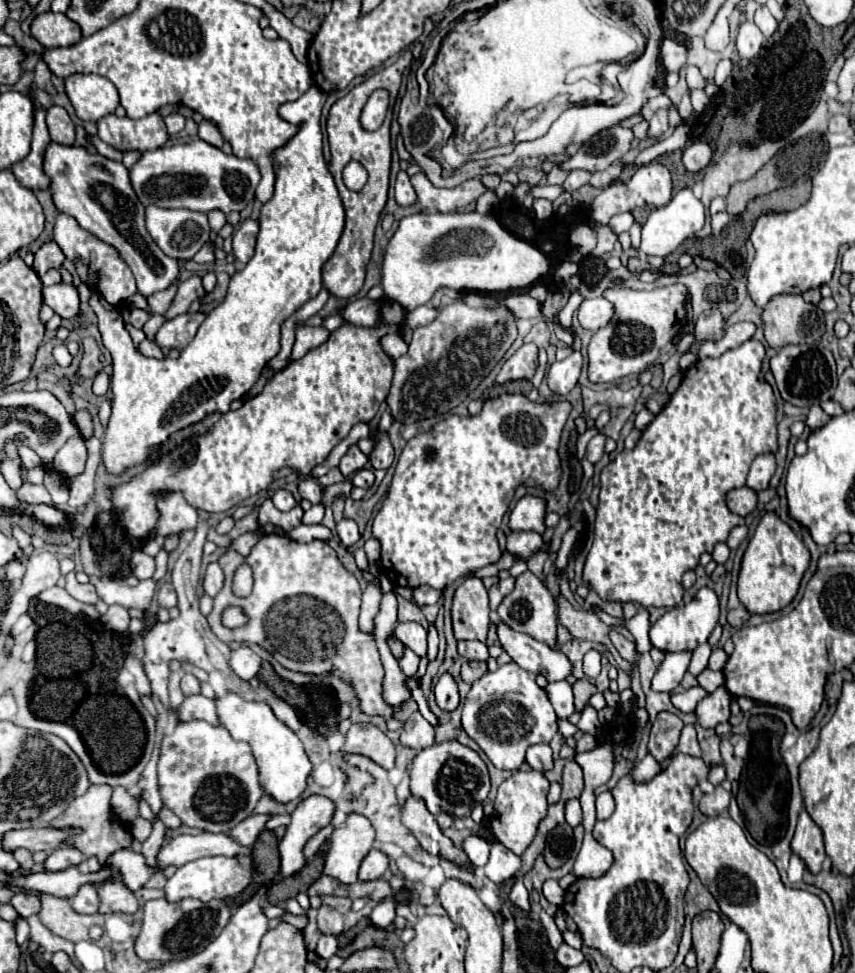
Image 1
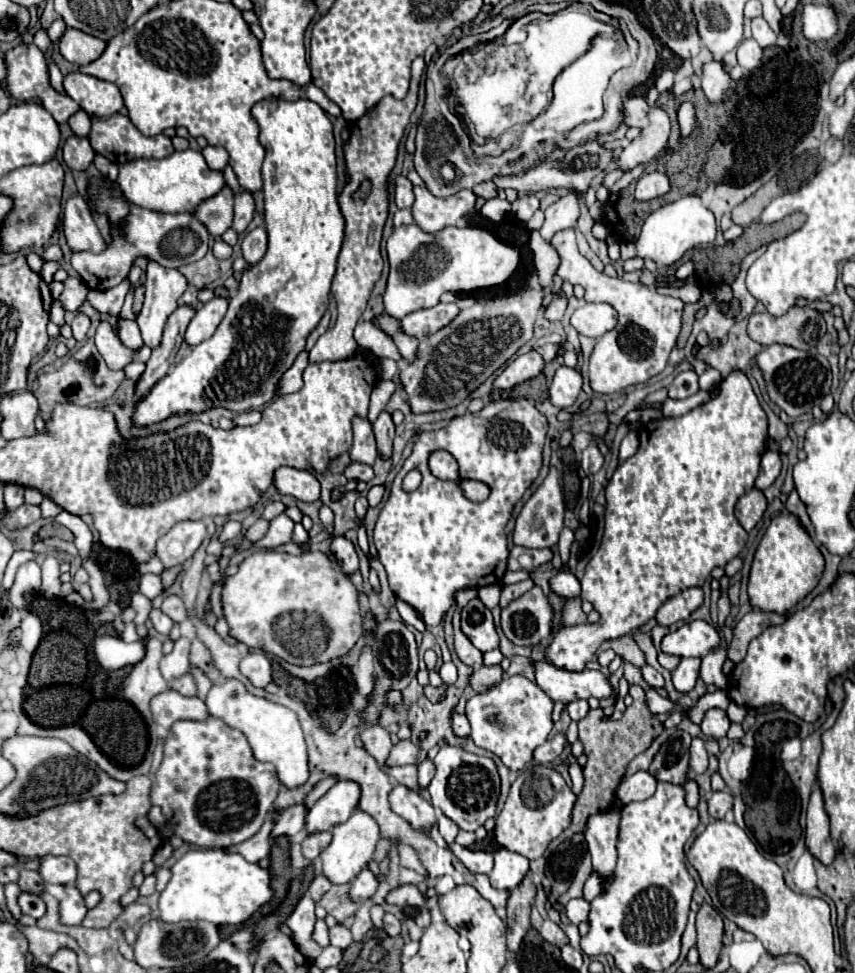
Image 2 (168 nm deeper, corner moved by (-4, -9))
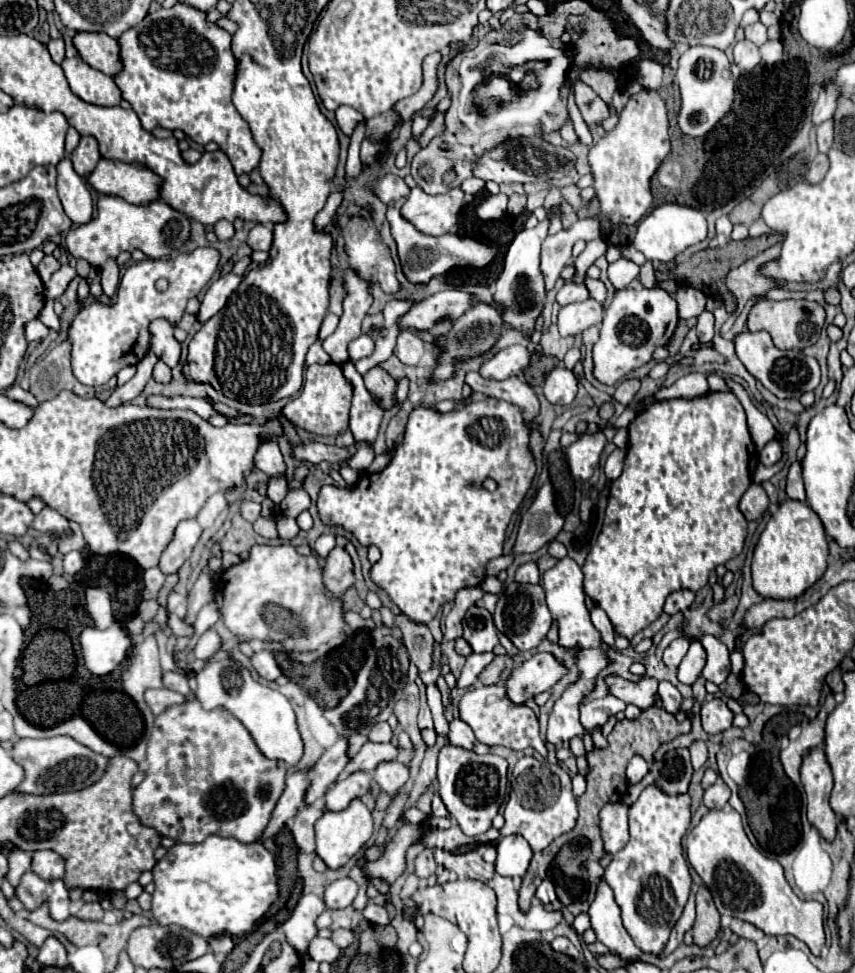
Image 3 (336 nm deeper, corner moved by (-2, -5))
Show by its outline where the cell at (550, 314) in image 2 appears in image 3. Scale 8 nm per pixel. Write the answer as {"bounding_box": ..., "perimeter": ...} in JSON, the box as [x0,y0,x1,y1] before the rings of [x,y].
{"bounding_box":[557,283,589,307],"perimeter":[[[565,283],[563,289],[559,289],[557,293],[557,303],[561,307],[569,305],[569,303],[577,303],[577,301],[585,301],[589,299],[589,291],[585,289],[585,285],[575,285],[575,283]]]}

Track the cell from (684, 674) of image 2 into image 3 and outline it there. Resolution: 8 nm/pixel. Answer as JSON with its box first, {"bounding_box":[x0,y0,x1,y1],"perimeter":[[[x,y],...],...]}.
{"bounding_box":[677,641,705,685],"perimeter":[[[691,641],[691,647],[677,669],[677,679],[685,685],[693,685],[701,675],[703,667],[705,667],[705,649],[699,641]]]}

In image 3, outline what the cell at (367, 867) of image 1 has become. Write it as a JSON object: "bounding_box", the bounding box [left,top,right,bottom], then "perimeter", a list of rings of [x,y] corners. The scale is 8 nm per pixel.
{"bounding_box":[325,877,359,909],"perimeter":[[[351,877],[339,879],[339,881],[335,881],[335,883],[331,883],[327,887],[325,905],[329,909],[345,909],[345,907],[349,907],[353,903],[357,893],[359,893],[359,885]]]}

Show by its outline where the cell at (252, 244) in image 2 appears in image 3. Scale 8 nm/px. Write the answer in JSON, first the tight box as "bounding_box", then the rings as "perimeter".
{"bounding_box":[247,223,273,251],"perimeter":[[[257,223],[247,237],[247,245],[253,251],[269,251],[271,241],[273,241],[273,229],[271,225],[263,225],[263,223]]]}

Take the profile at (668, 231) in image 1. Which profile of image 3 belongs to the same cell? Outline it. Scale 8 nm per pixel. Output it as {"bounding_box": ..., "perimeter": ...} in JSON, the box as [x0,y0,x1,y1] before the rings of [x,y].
{"bounding_box":[633,203,707,261],"perimeter":[[[663,203],[645,215],[637,225],[637,235],[633,247],[641,251],[649,261],[673,261],[689,245],[695,245],[707,237],[707,219],[705,213],[679,203]]]}

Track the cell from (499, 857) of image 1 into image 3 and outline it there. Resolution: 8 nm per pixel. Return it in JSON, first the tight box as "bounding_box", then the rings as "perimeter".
{"bounding_box":[495,835,533,877],"perimeter":[[[509,835],[496,844],[495,871],[503,877],[523,877],[533,857],[529,843],[521,835]]]}

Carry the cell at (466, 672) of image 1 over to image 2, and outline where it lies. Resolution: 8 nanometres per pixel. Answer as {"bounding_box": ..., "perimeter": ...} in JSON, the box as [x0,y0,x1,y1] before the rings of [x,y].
{"bounding_box":[471,665,503,693],"perimeter":[[[491,665],[491,667],[479,667],[473,671],[471,675],[471,687],[477,691],[477,693],[485,693],[489,691],[491,687],[499,685],[499,681],[503,679],[503,669],[501,665]]]}

